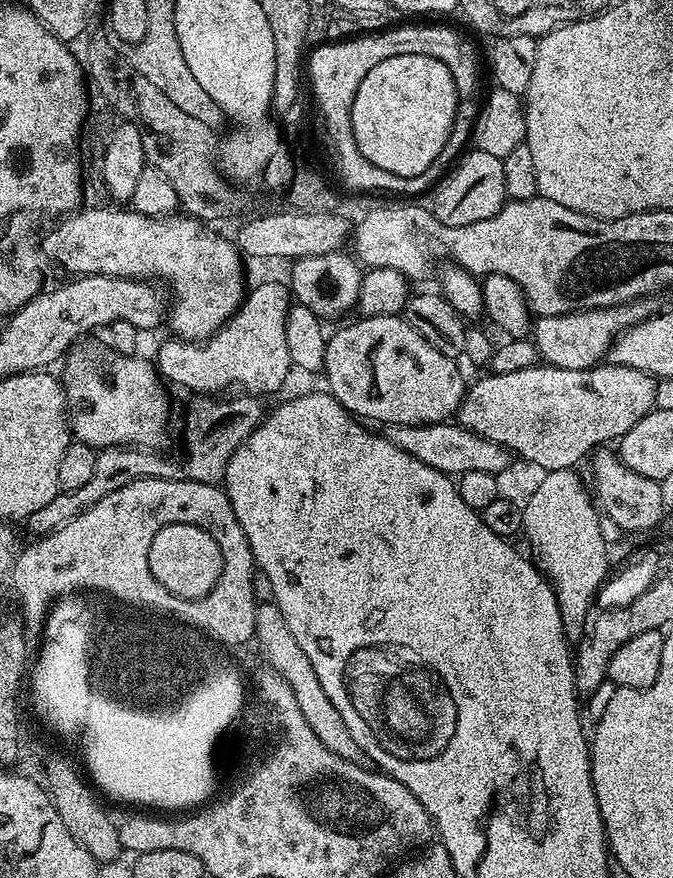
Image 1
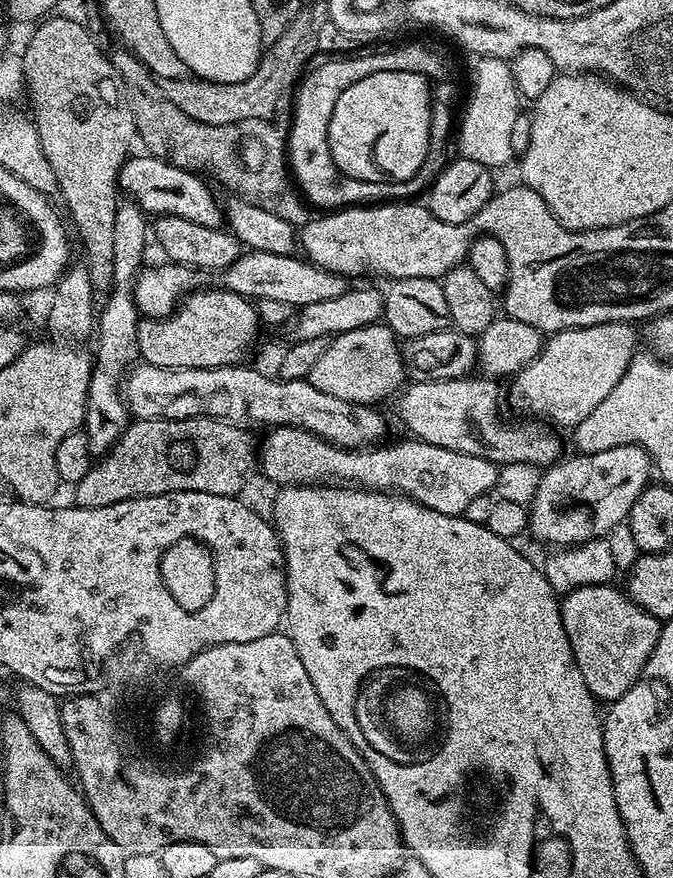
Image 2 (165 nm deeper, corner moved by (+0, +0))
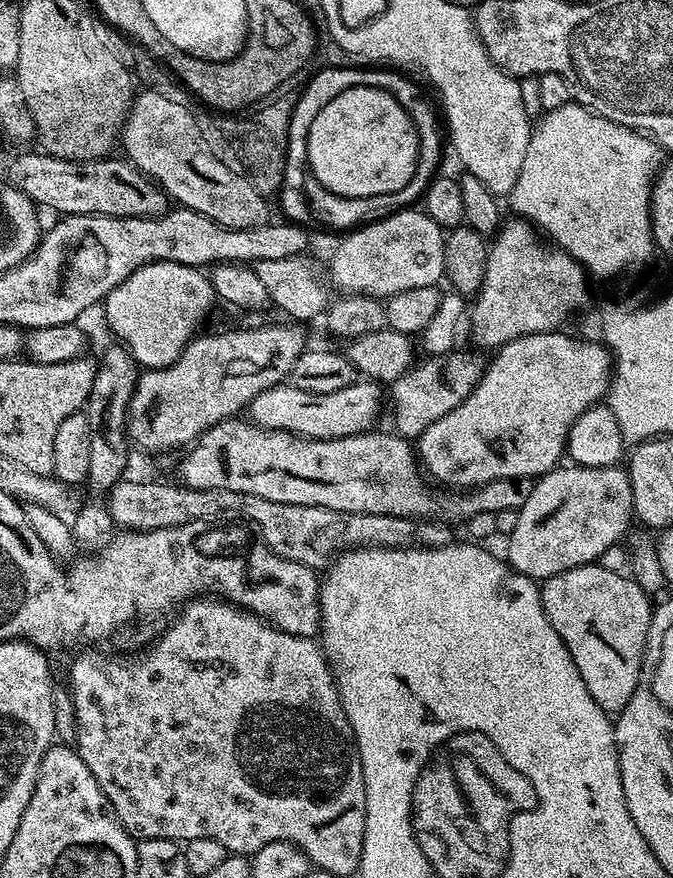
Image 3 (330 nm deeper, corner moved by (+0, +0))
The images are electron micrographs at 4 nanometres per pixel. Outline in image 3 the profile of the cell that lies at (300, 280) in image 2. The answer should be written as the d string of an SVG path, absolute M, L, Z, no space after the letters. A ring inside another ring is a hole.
M401 210L372 224L349 231L332 252L332 261L326 268L326 276L333 289L354 296L387 298L402 290L415 290L417 286L439 285L444 280L444 237L445 229L429 218L423 210Z

